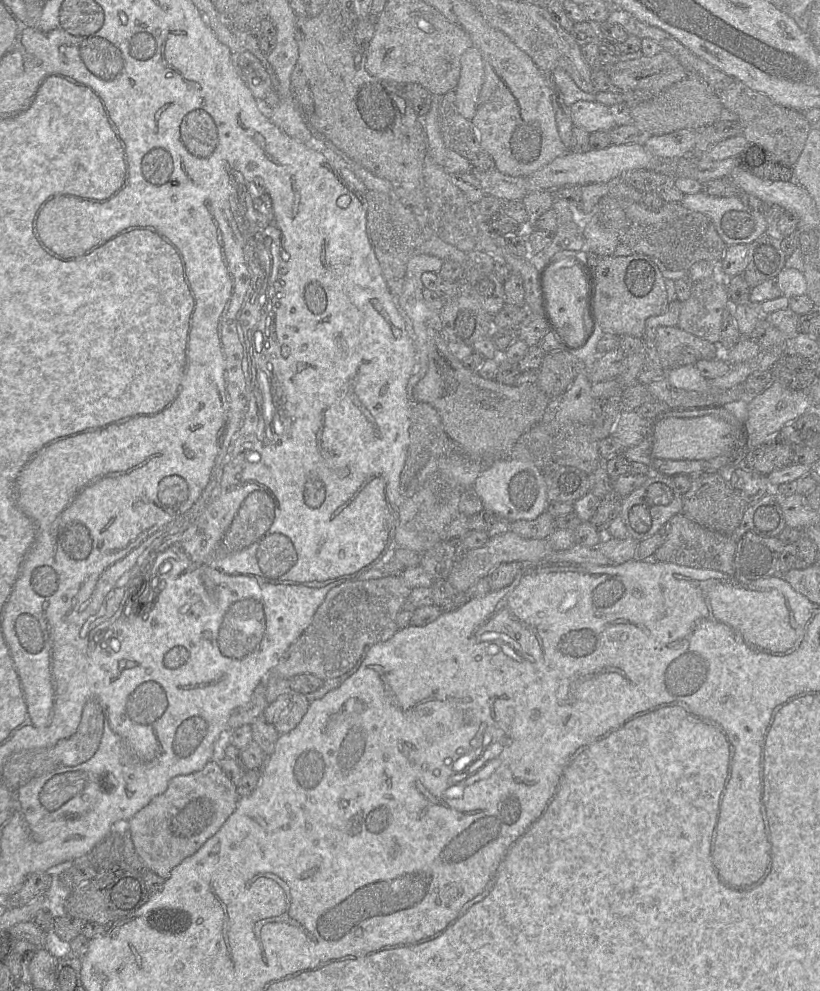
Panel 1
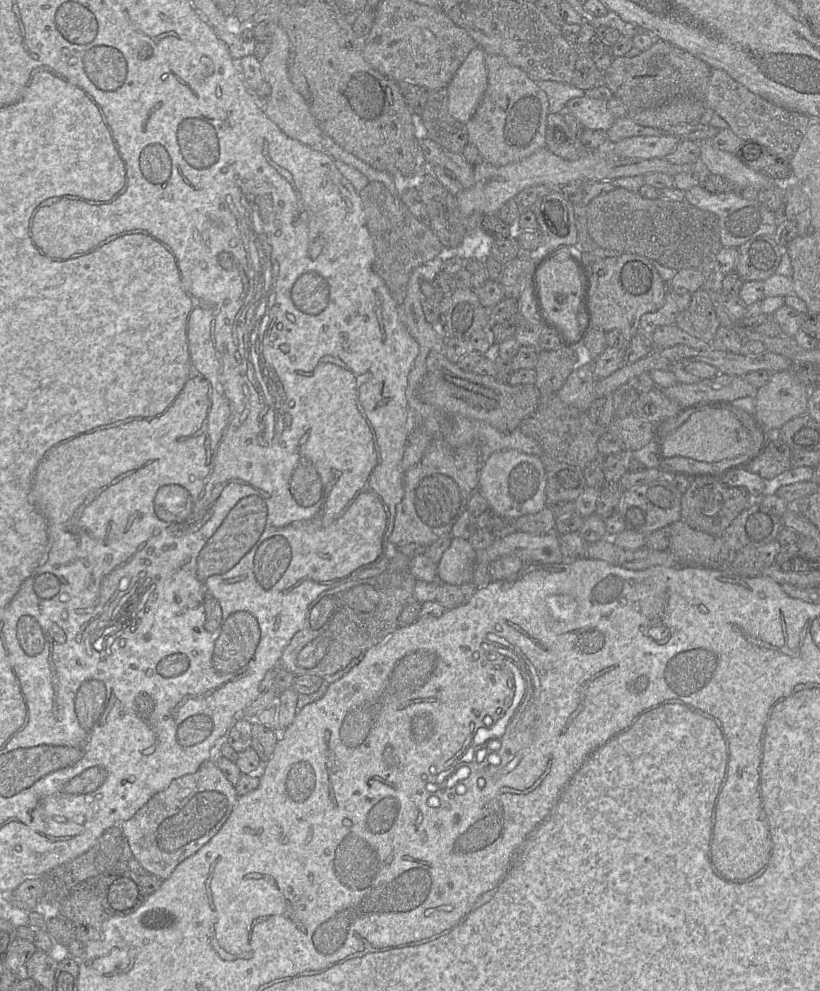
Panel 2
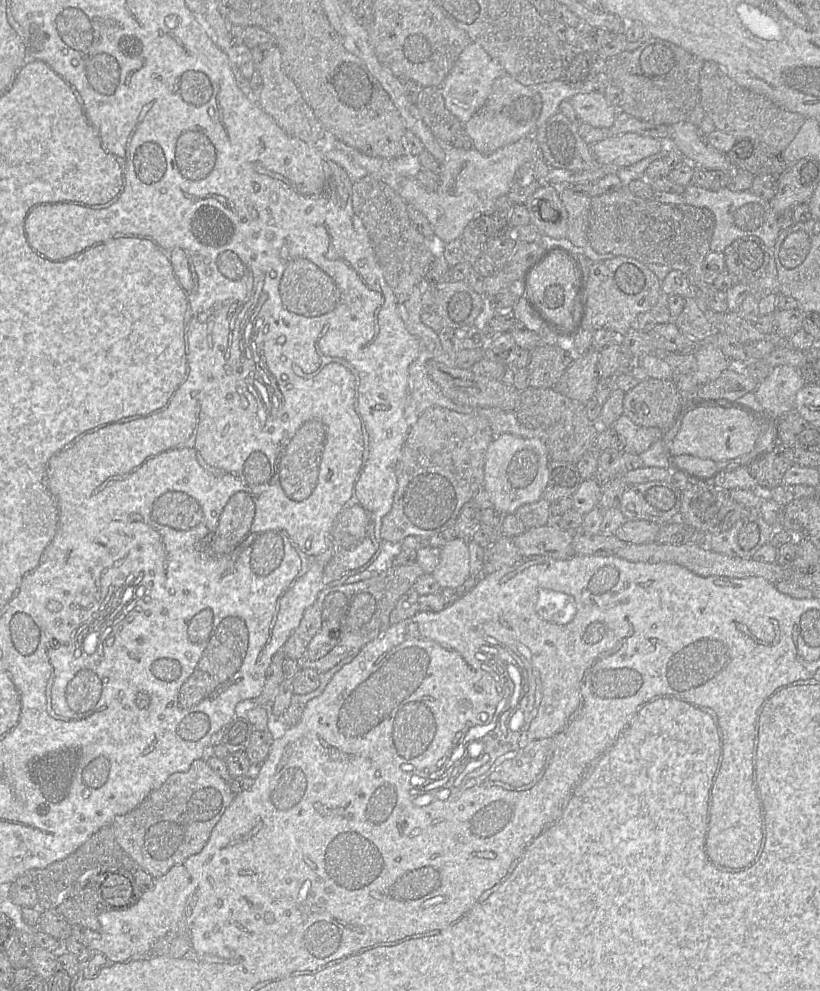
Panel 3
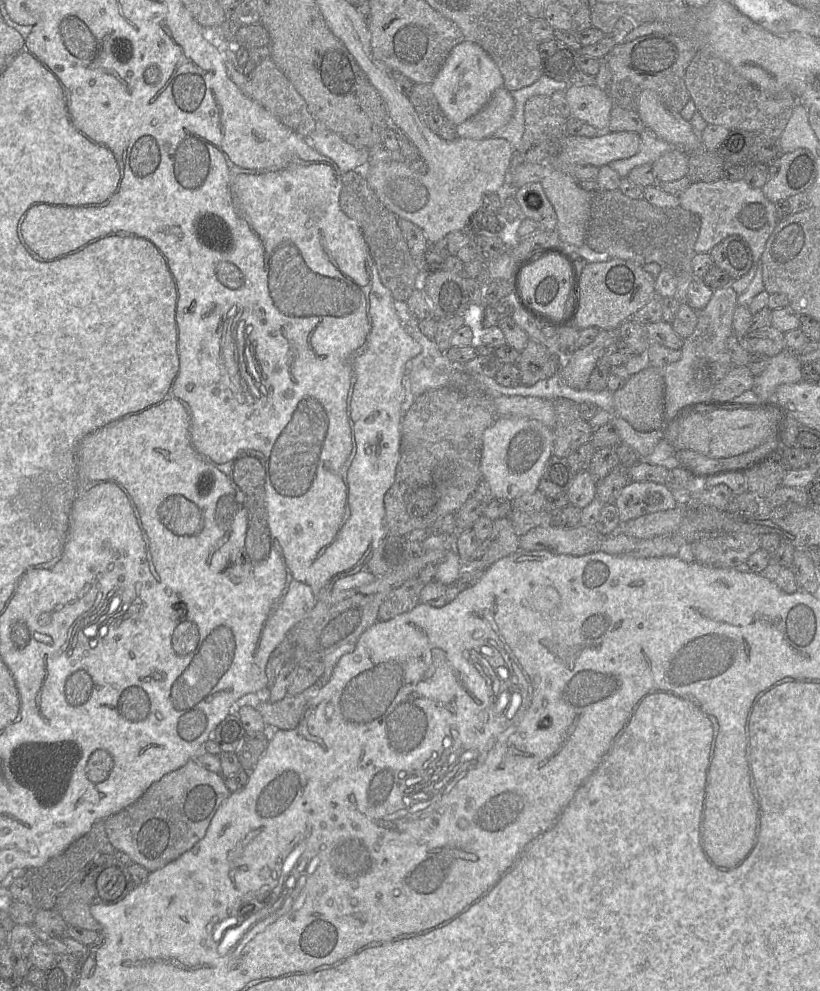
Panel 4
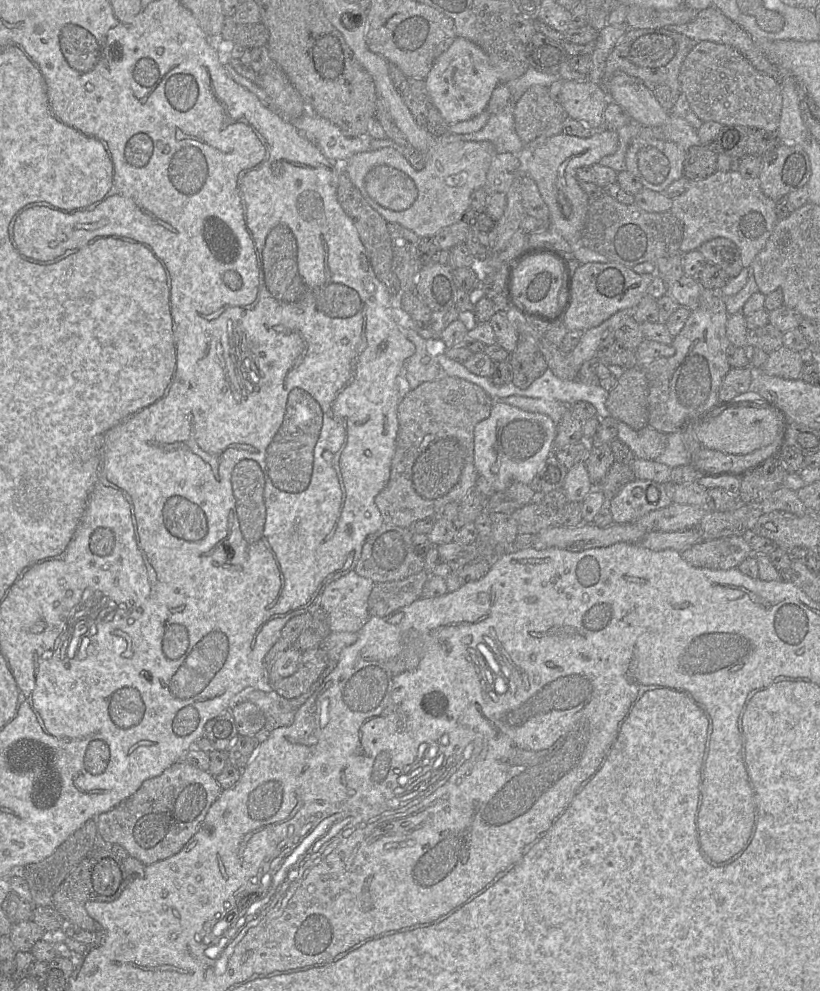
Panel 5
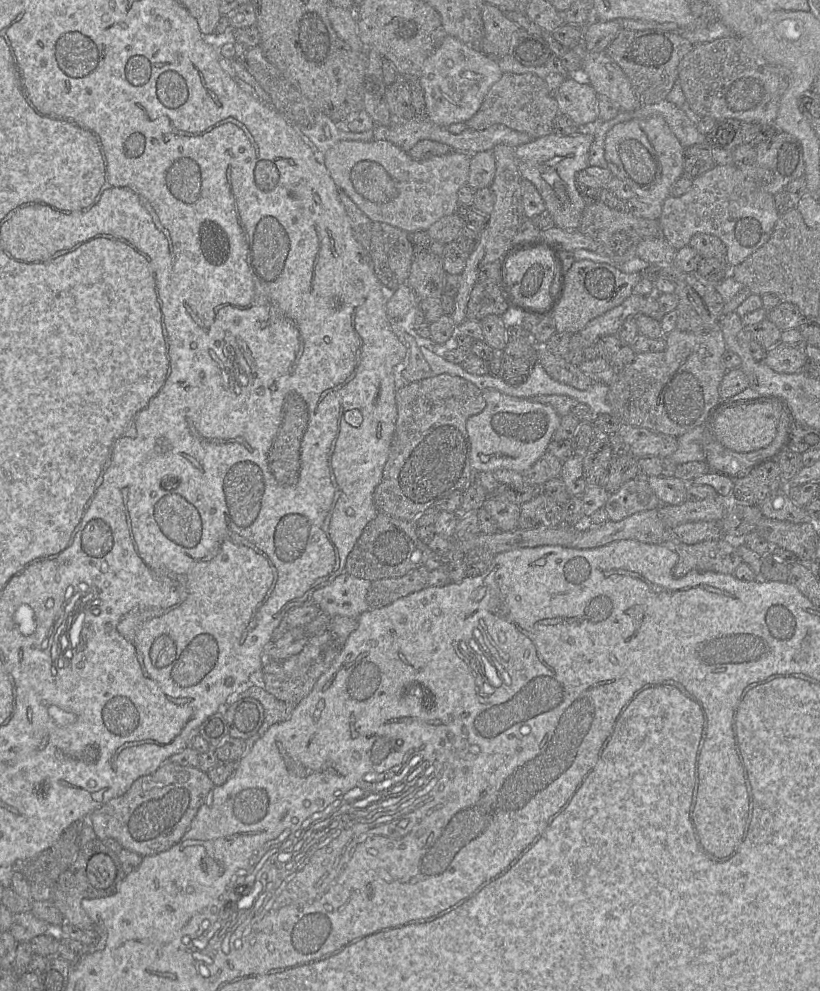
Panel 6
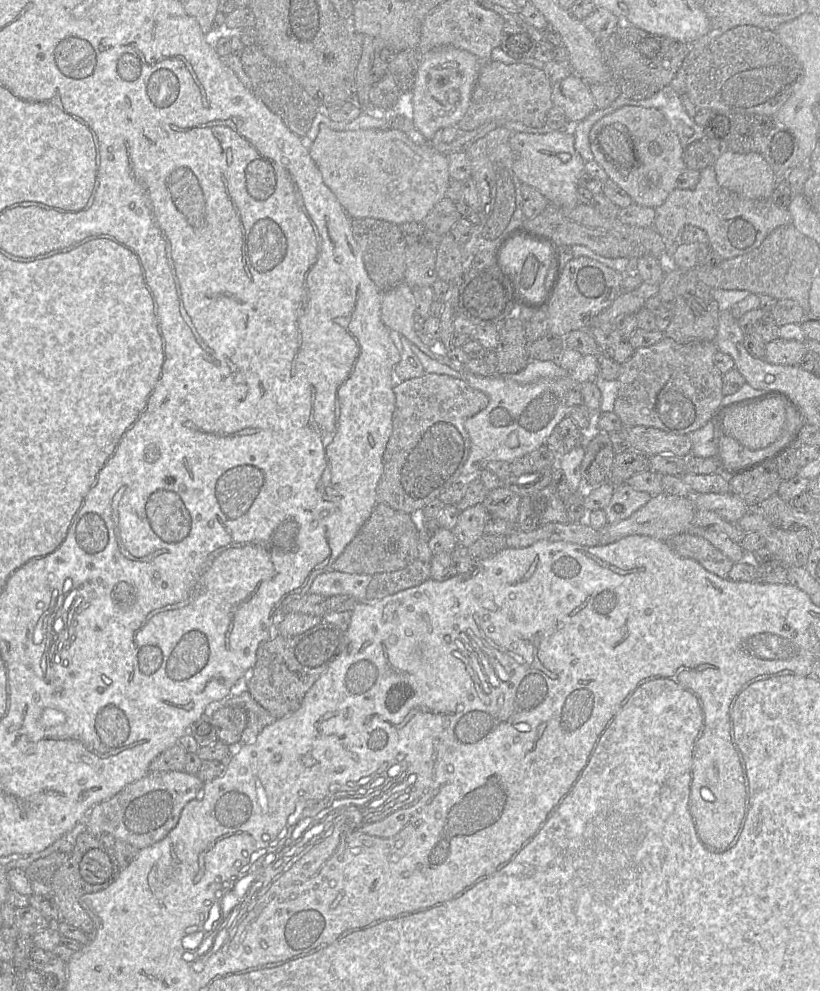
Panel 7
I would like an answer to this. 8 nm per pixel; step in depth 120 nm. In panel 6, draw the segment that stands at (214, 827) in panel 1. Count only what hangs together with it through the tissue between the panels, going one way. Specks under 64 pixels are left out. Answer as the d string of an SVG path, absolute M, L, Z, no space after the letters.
M164 762L155 772L138 778L123 795L93 811L88 821L98 839L113 838L142 857L158 854L181 840L214 786L198 767Z

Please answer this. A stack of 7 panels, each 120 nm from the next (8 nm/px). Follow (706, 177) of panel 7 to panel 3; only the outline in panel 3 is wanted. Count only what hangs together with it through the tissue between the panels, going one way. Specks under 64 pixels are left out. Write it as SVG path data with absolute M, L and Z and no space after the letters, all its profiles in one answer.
M693 183L685 187L683 195L685 204L706 208L712 212L715 228L710 243L711 251L723 253L733 241L745 236L756 236L773 250L780 232L780 226L778 216L772 210L770 201L758 197L750 190L733 191L728 187L708 190Z

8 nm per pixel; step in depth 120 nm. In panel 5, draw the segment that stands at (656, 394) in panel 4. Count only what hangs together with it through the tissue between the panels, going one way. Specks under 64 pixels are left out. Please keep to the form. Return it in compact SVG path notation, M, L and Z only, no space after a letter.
M635 366L617 378L617 384L609 391L605 405L615 420L639 430L648 426L647 396L647 379L642 368Z

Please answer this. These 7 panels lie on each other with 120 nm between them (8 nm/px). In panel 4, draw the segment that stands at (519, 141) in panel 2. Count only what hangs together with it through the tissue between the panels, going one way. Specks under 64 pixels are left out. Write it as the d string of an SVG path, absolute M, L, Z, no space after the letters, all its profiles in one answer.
M500 87L479 112L456 126L457 135L477 140L493 137L508 123L514 108L512 93Z

